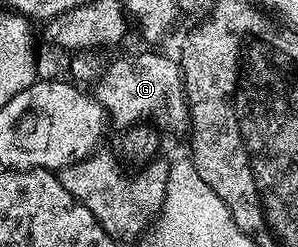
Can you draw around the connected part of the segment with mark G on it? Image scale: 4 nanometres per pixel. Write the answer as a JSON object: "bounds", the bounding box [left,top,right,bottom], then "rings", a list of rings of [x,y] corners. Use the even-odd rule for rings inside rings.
{"bounds":[93,49,191,132],"rings":[[[147,49],[144,55],[135,55],[132,59],[117,59],[113,63],[108,62],[102,75],[94,84],[93,96],[107,112],[110,122],[126,129],[132,124],[150,120],[155,127],[167,131],[186,132],[191,125],[191,114],[187,108],[187,98],[183,88],[183,70],[174,58],[167,55],[154,55],[154,50]]]}

